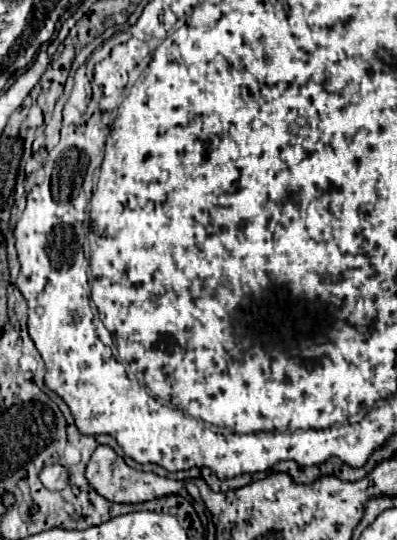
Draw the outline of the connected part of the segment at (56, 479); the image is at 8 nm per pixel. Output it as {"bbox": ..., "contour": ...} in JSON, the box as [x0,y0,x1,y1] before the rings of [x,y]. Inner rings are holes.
{"bbox":[39,464,69,491],"contour":[[[51,464],[51,466],[45,466],[41,470],[39,477],[42,484],[51,491],[60,491],[67,486],[67,480],[69,480],[69,474],[67,470],[61,466],[61,464]]]}

